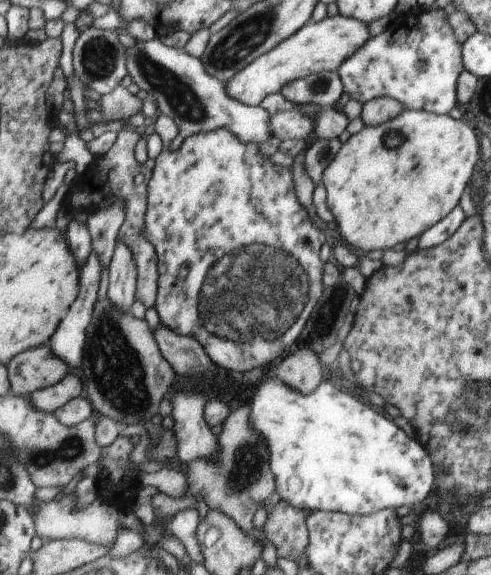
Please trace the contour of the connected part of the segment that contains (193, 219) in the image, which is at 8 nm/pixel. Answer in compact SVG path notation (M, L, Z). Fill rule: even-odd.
M163 113L157 117L151 130L161 137L163 150L155 159L155 166L148 182L148 203L143 237L144 243L150 245L158 258L159 276L155 310L158 312L160 322L177 334L195 338L219 369L234 370L236 374L241 374L257 366L269 365L279 358L303 332L309 320L309 314L324 290L322 283L324 263L319 259L319 250L325 244L325 233L313 226L307 211L299 204L295 196L291 169L271 163L271 160L259 152L258 144L243 144L241 140L223 129L182 138L174 119Z

